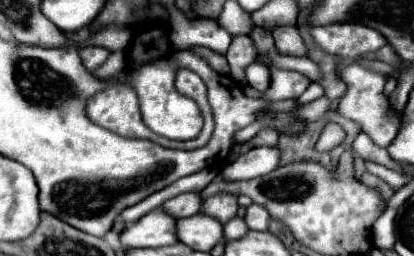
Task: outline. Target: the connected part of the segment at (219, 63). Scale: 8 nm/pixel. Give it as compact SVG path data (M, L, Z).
M195 47L193 51L195 51L195 53L199 53L201 57L205 57L205 59L209 61L209 65L211 65L217 73L221 73L221 75L229 75L229 63L227 63L227 59L225 59L225 57L217 55L215 51L205 49L205 47Z

